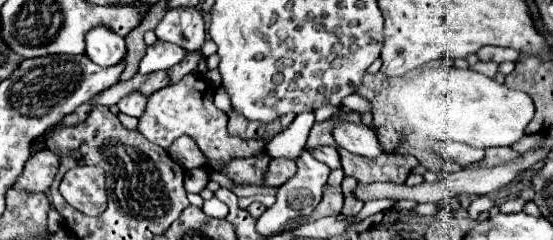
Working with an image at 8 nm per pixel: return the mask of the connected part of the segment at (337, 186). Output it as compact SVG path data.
M343 168L332 170L327 181L330 187L325 191L322 201L313 210L309 218L304 220L301 219L299 222L306 224L306 220L307 222L313 222L327 216L341 214L344 202L344 196L341 189L342 180Z

